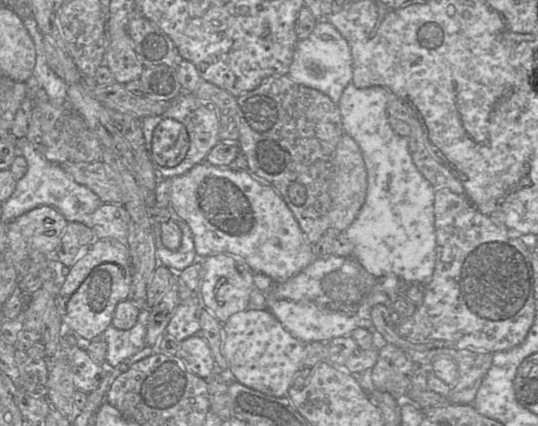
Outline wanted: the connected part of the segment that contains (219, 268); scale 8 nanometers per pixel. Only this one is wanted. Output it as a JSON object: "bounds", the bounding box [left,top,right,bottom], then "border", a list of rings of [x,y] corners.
{"bounds":[199,254,254,324],"border":[[[220,254],[199,259],[202,267],[200,297],[205,309],[209,310],[222,324],[232,315],[251,308],[254,291],[253,271],[239,271],[235,258]]]}

